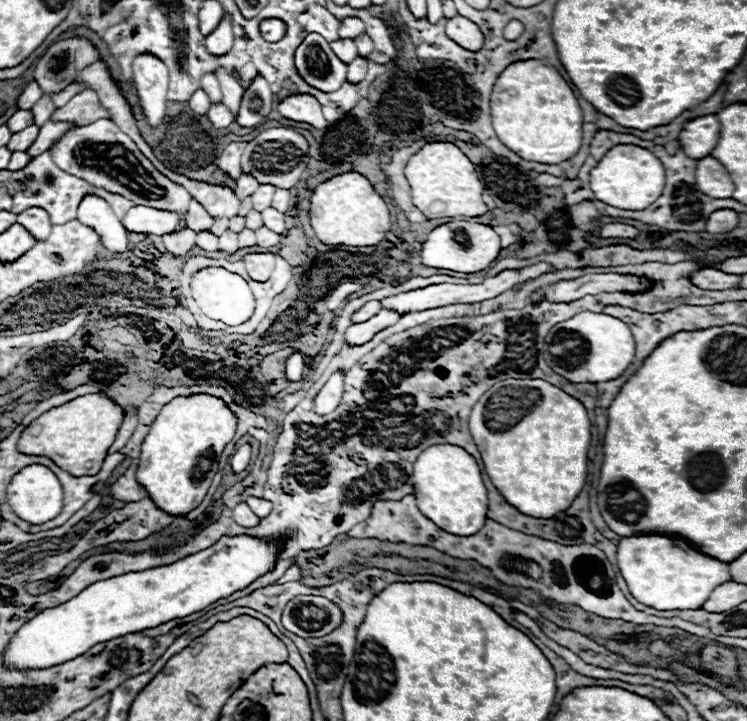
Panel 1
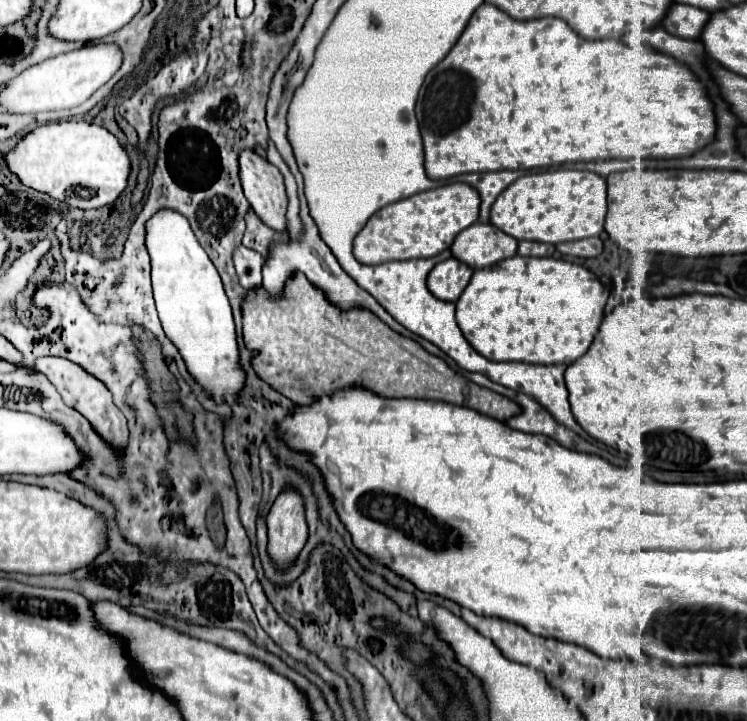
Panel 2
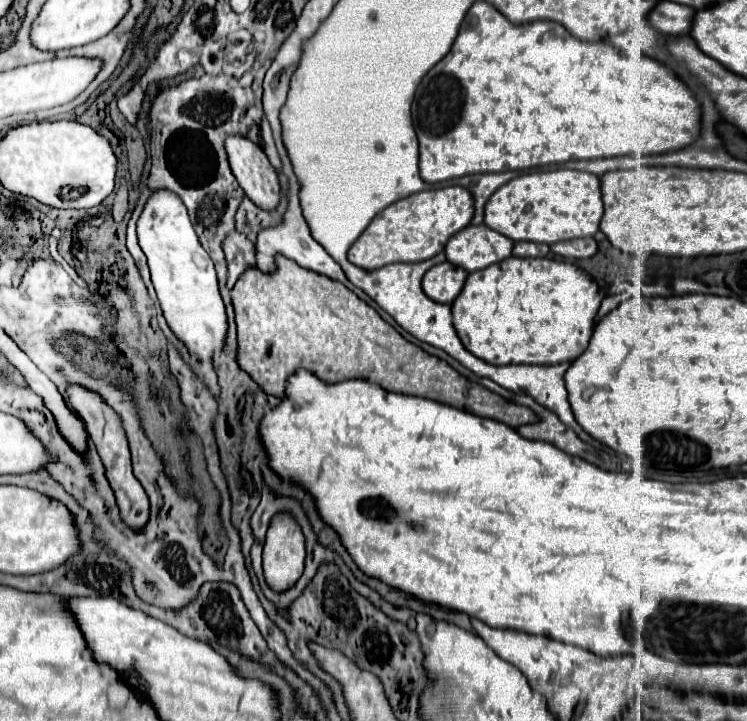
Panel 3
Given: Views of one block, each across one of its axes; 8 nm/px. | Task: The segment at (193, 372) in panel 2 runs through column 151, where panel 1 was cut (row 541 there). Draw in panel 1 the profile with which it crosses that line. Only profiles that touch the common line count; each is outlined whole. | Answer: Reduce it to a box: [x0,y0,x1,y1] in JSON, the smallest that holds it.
[4,536,272,670]

